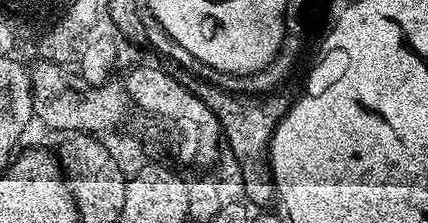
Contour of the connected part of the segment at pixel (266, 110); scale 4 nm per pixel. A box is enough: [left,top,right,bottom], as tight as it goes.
[172,64,294,182]

